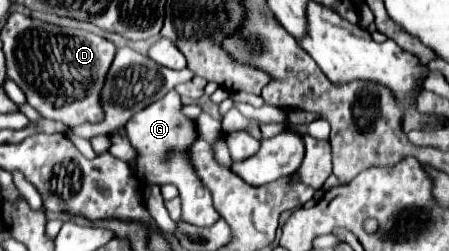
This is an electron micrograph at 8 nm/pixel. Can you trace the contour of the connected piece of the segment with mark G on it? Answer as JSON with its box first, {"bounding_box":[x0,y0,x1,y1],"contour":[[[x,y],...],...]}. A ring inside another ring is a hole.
{"bounding_box":[126,90,220,227],"contour":[[[172,90],[156,103],[148,105],[144,111],[138,111],[126,123],[126,133],[130,137],[130,143],[138,147],[136,169],[140,179],[144,183],[154,183],[154,185],[164,185],[164,183],[176,185],[182,199],[182,221],[196,227],[212,227],[220,219],[220,213],[212,207],[210,191],[202,187],[200,179],[194,175],[194,169],[190,167],[190,163],[186,163],[186,159],[178,159],[178,155],[172,155],[172,159],[166,159],[166,153],[170,149],[172,153],[178,153],[178,149],[186,149],[186,145],[190,145],[196,139],[194,135],[196,125],[192,119],[186,119],[180,113],[180,107],[182,107],[180,95]]]}

